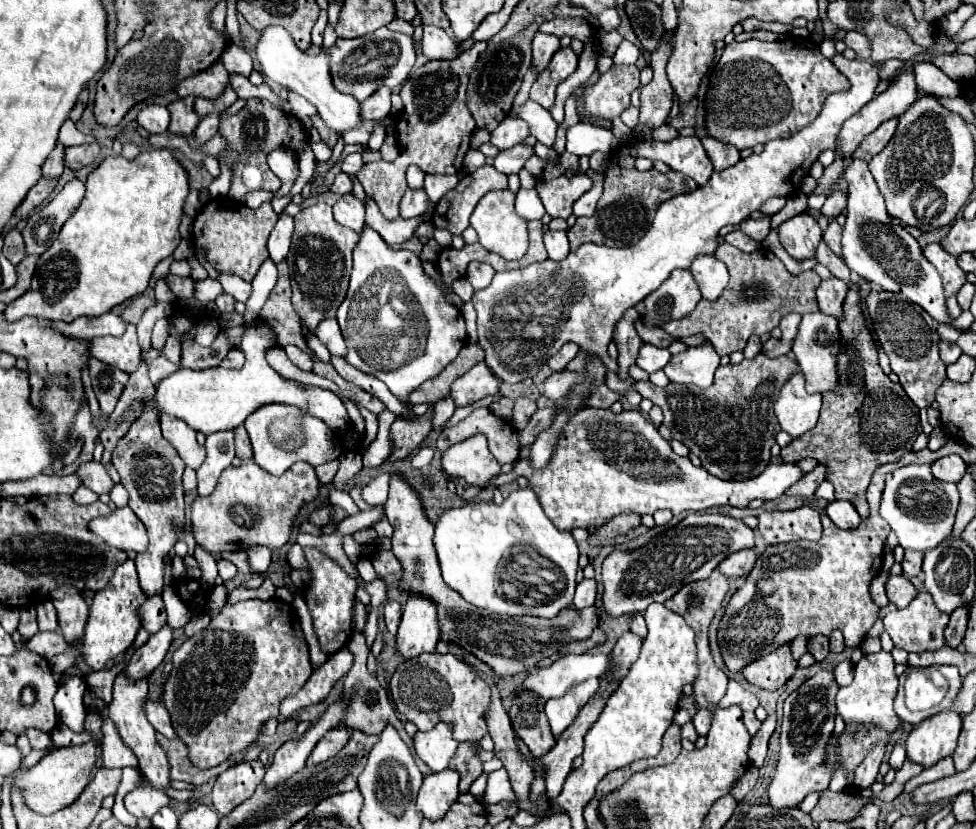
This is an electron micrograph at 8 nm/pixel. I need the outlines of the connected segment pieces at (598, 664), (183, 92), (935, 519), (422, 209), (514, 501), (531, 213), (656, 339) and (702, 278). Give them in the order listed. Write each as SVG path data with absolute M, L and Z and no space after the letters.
M590 651L584 655L566 655L538 673L530 673L522 687L544 699L562 697L570 687L590 677L600 677L608 669L608 655Z
M216 61L212 67L208 67L208 71L200 71L200 75L190 75L188 79L184 79L184 83L176 87L176 93L178 97L194 95L214 101L216 95L224 91L226 83L228 83L228 71L222 61Z
M928 463L906 465L886 475L886 487L880 503L880 517L888 521L888 525L898 537L898 543L904 549L914 549L924 553L936 547L942 539L946 539L952 533L958 501L960 497L956 485L934 479Z
M420 187L420 189L406 189L406 193L404 193L402 201L400 201L400 217L410 219L410 217L414 217L410 213L422 213L422 215L424 213L434 213L434 207L436 205L428 199L424 187Z
M520 487L496 505L488 503L466 503L464 507L450 509L436 521L434 545L442 567L444 581L458 591L468 603L488 609L496 615L532 615L532 617L556 617L560 609L570 607L576 589L578 571L578 545L570 531L560 531L544 513L532 487Z
M534 187L518 191L518 195L516 195L516 213L522 219L526 219L526 221L530 221L530 219L542 219L542 215L546 211L544 211L544 205L540 203L538 191Z
M642 321L636 323L636 331L644 343L650 343L650 345L660 347L660 349L668 349L672 345L672 341L680 341L680 339L668 335L666 331L658 329L658 327L646 327Z
M698 255L690 267L704 299L718 299L728 285L728 269L714 255Z

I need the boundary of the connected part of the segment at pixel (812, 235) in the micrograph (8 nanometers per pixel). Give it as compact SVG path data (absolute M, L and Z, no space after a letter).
M802 213L778 227L778 237L788 255L794 259L810 259L822 239L822 229L816 219Z

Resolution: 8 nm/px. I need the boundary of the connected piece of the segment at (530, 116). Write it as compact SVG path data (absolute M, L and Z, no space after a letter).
M526 101L520 109L520 119L524 119L528 123L528 129L530 129L530 135L544 143L544 145L552 145L554 143L554 135L556 135L556 121L552 119L550 111L540 107L538 103L534 101Z

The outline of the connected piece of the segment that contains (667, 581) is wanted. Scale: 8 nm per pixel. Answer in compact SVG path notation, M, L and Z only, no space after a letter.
M688 513L678 525L668 527L666 531L654 535L644 547L638 549L614 549L602 563L602 607L606 615L620 617L628 613L642 613L650 603L664 603L666 599L672 599L680 587L686 583L692 583L696 579L706 579L722 559L726 559L730 553L754 547L754 531L744 525L740 519L732 519L718 513Z

